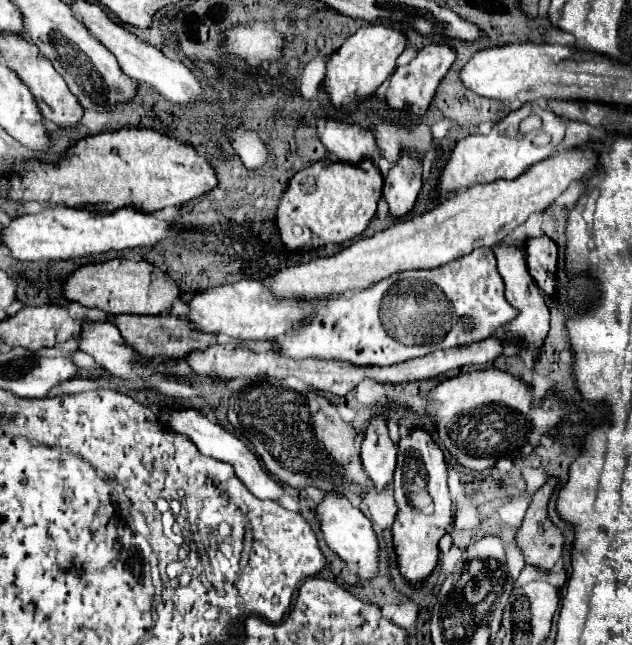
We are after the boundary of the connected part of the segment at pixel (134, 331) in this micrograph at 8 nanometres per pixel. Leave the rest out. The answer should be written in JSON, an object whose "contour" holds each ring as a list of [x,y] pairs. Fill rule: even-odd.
{"contour":[[[120,314],[120,316],[116,316],[116,326],[120,328],[124,340],[134,344],[134,348],[136,348],[136,352],[140,352],[140,356],[184,358],[194,350],[206,350],[208,346],[216,344],[216,334],[194,330],[194,328],[190,328],[186,318],[178,318],[172,314],[162,314],[162,316]]]}

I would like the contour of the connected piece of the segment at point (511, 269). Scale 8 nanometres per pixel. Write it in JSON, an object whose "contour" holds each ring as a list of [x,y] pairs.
{"contour":[[[494,246],[494,252],[496,252],[500,276],[502,276],[504,284],[506,284],[504,296],[508,300],[508,304],[518,310],[518,316],[506,324],[506,332],[502,334],[502,340],[504,340],[504,344],[520,346],[518,354],[520,352],[532,352],[534,358],[538,358],[540,356],[540,348],[544,344],[544,338],[546,338],[546,334],[550,330],[548,304],[546,304],[540,288],[536,286],[534,278],[528,274],[528,266],[526,266],[522,250],[518,250],[514,246]]]}

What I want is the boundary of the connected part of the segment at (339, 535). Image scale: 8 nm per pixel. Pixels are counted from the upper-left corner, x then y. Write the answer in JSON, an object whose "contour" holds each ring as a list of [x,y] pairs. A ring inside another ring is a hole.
{"contour":[[[326,494],[324,502],[318,504],[316,508],[322,534],[326,544],[348,564],[358,566],[358,578],[376,578],[378,574],[378,562],[380,562],[380,544],[376,538],[376,532],[372,530],[372,522],[358,510],[354,508],[348,498],[340,494]]]}

